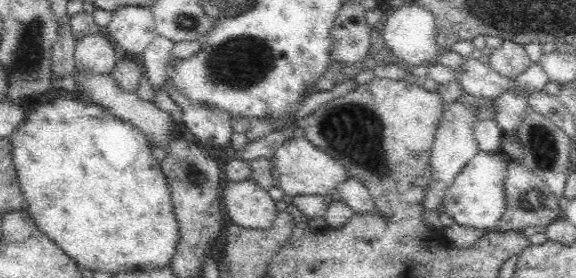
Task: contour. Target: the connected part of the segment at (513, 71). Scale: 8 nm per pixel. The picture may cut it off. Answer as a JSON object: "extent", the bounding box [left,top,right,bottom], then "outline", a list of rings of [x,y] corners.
{"extent":[487,40,530,80],"outline":[[[507,40],[503,45],[492,50],[487,64],[498,75],[514,80],[527,69],[530,60],[522,45]]]}

